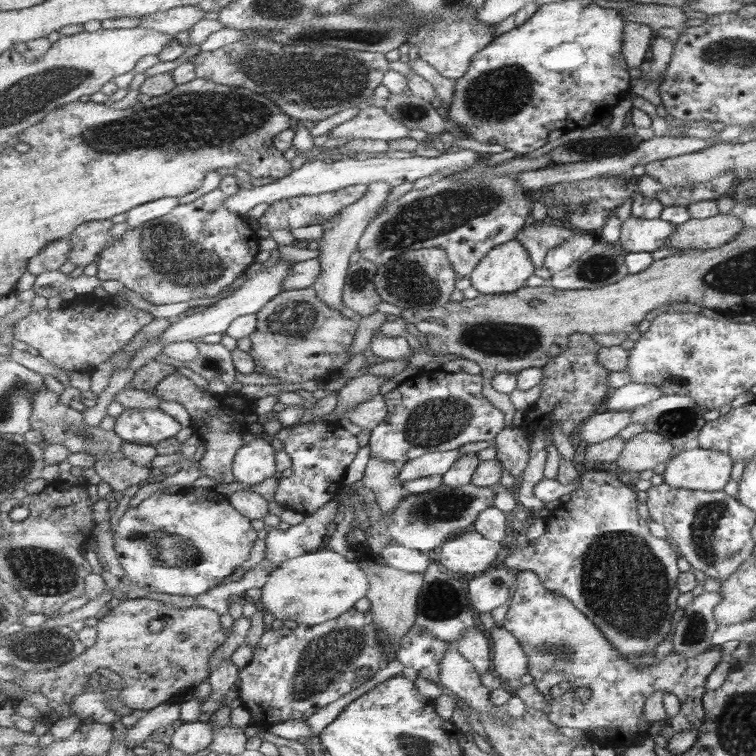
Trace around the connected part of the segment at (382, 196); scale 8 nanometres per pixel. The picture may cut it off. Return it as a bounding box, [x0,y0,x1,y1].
[313,182,393,312]

